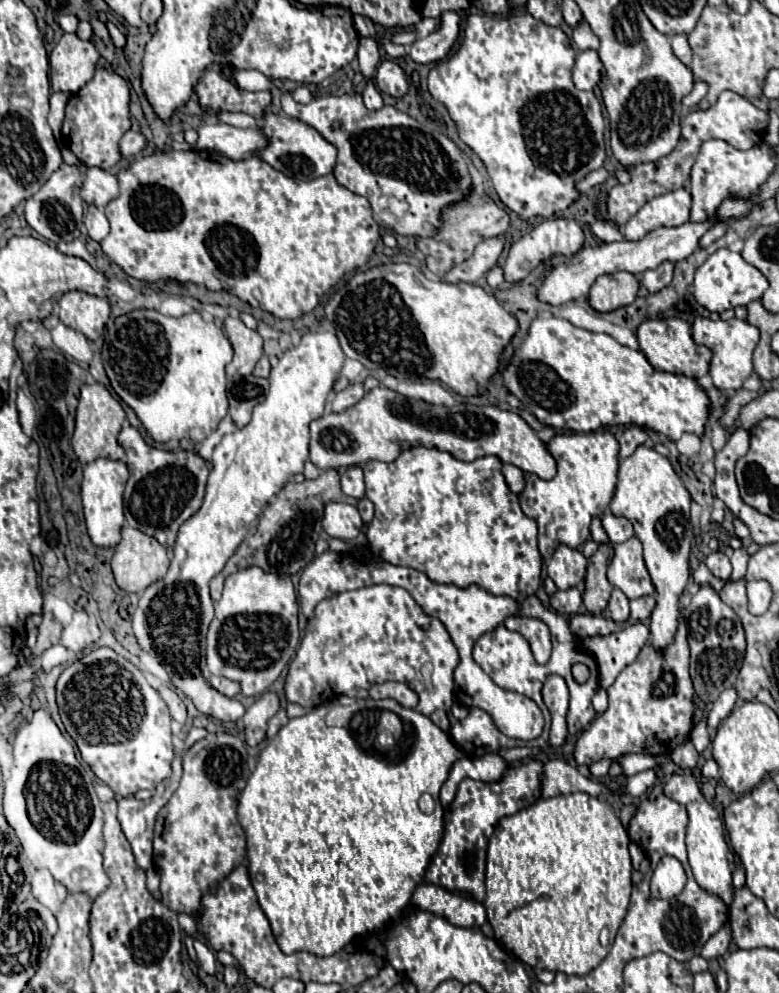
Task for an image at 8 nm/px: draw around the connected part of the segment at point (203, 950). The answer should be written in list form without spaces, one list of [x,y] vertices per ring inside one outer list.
[[[195,939],[195,951],[197,951],[197,957],[201,961],[203,971],[215,973],[215,953],[203,941],[199,941],[199,939]]]

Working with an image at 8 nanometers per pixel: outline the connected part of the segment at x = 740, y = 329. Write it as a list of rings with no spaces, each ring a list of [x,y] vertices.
[[[697,317],[693,321],[693,341],[697,345],[705,345],[711,349],[713,357],[709,363],[709,375],[713,379],[713,385],[717,389],[725,389],[725,391],[737,391],[741,389],[741,383],[753,373],[753,363],[751,363],[751,355],[755,345],[759,343],[759,329],[755,329],[753,325],[747,325],[747,321],[739,321],[739,319],[729,319],[729,321],[713,321],[707,317]]]

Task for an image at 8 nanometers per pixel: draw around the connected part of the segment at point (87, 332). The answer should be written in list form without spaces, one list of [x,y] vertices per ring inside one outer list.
[[[69,291],[59,301],[59,319],[73,331],[83,333],[87,339],[95,341],[109,319],[111,307],[103,297],[95,297],[83,291]]]

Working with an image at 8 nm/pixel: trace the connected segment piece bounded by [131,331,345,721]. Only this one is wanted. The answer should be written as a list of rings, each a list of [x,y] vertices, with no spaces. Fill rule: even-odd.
[[[323,331],[323,333],[305,333],[303,337],[301,337],[301,343],[297,345],[297,347],[291,347],[289,351],[285,351],[283,355],[281,355],[281,359],[279,359],[279,363],[277,363],[277,367],[273,367],[271,369],[271,375],[269,375],[269,381],[271,381],[271,389],[269,389],[269,395],[267,395],[267,399],[261,403],[261,405],[257,405],[255,409],[253,409],[253,417],[251,417],[251,421],[243,427],[243,429],[237,429],[235,433],[229,433],[229,435],[225,435],[223,439],[221,439],[221,443],[215,447],[215,451],[213,451],[213,467],[211,467],[211,471],[209,471],[209,479],[207,479],[207,489],[205,489],[205,497],[203,497],[203,503],[201,503],[201,509],[193,515],[193,517],[189,517],[181,527],[179,527],[179,531],[177,531],[177,539],[175,539],[175,545],[173,545],[173,549],[171,549],[171,565],[169,565],[169,571],[167,571],[167,575],[163,577],[163,579],[159,579],[159,581],[155,581],[155,583],[151,583],[141,595],[139,595],[139,603],[137,603],[137,609],[135,609],[135,613],[133,613],[133,617],[131,617],[131,625],[133,625],[133,633],[135,633],[135,639],[137,639],[137,643],[141,645],[141,649],[145,651],[145,653],[151,653],[151,655],[157,655],[171,671],[173,671],[173,677],[171,677],[171,685],[175,687],[175,689],[179,689],[185,697],[189,697],[191,701],[193,701],[193,705],[201,711],[201,713],[205,713],[205,715],[209,715],[209,717],[215,717],[215,719],[219,719],[219,721],[237,721],[237,719],[241,719],[243,717],[243,713],[245,713],[245,707],[237,701],[237,699],[229,699],[229,697],[225,697],[225,695],[221,695],[217,689],[213,689],[211,685],[209,685],[209,681],[201,675],[201,667],[205,665],[205,635],[207,635],[207,627],[209,627],[209,623],[211,623],[211,619],[213,619],[213,601],[211,601],[211,597],[209,597],[209,581],[217,575],[217,573],[221,573],[221,569],[225,567],[225,563],[227,563],[227,559],[237,551],[237,547],[241,545],[241,541],[245,539],[245,535],[249,533],[249,529],[251,529],[251,523],[263,513],[263,507],[287,485],[287,481],[295,475],[295,473],[301,473],[303,471],[303,463],[305,463],[305,459],[309,457],[309,423],[313,421],[313,419],[317,419],[317,417],[321,417],[323,415],[323,409],[325,409],[325,399],[327,399],[327,395],[331,393],[331,389],[333,389],[333,383],[335,383],[335,379],[337,379],[337,373],[339,373],[339,369],[341,369],[341,365],[343,365],[343,361],[345,361],[345,353],[343,353],[343,349],[341,349],[341,345],[339,345],[339,341],[337,341],[337,337],[333,335],[333,333],[329,333],[329,331]]]

